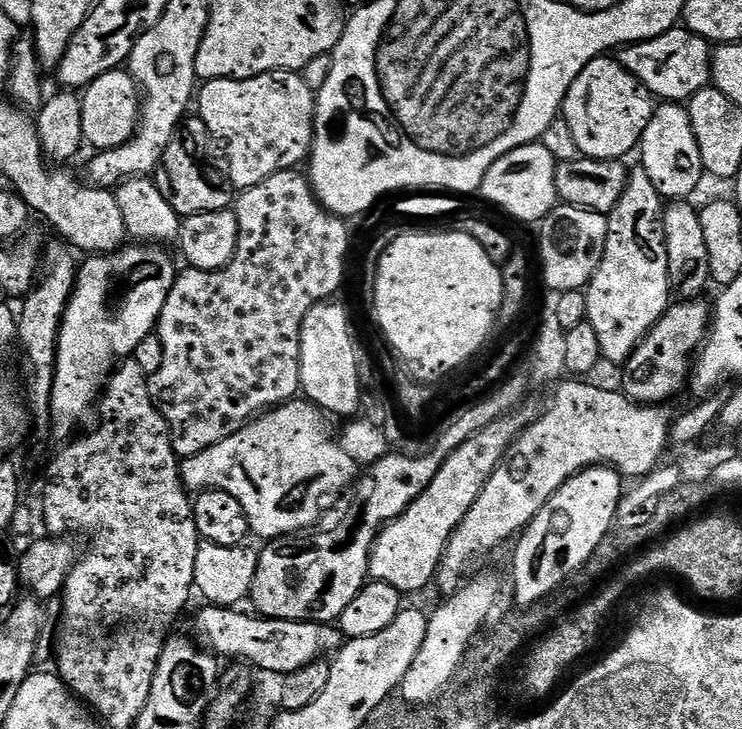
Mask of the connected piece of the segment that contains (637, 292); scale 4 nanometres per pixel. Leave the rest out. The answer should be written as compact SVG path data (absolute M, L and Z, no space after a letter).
M636 166L628 173L628 185L626 190L622 190L622 198L618 198L618 202L614 206L612 212L607 213L608 217L608 233L606 234L606 246L602 254L602 262L598 266L598 270L592 275L592 280L588 283L586 289L586 323L594 330L594 334L598 336L598 346L600 347L601 357L605 361L608 360L617 366L627 364L628 359L632 357L632 352L635 348L643 342L644 337L647 336L648 331L664 317L664 311L670 307L670 289L668 287L668 259L666 258L666 242L664 241L664 210L665 201L658 194L658 190L654 186L654 182L650 182L650 178L646 174L646 170L642 166Z

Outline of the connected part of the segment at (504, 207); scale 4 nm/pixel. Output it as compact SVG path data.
M539 142L518 146L510 150L510 154L498 158L494 166L490 166L484 181L480 184L479 195L485 196L490 203L497 204L502 211L509 212L514 219L525 220L526 223L535 225L557 207L557 163L554 154L550 154L550 150L546 150L546 146Z

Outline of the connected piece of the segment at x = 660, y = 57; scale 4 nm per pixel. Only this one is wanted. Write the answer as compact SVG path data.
M677 26L658 38L650 38L641 44L626 44L619 49L620 65L634 74L660 102L687 102L694 94L712 83L713 45L694 34L689 28Z

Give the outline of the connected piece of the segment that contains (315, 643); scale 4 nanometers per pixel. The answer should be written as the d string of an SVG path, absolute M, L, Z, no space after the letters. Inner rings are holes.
M204 606L194 622L193 635L196 642L220 658L245 656L249 665L257 664L262 671L273 672L276 678L283 678L294 670L302 670L302 666L310 666L341 647L342 633L339 627L331 623L269 620L256 614L247 616L240 611L244 610L237 610L235 607Z

